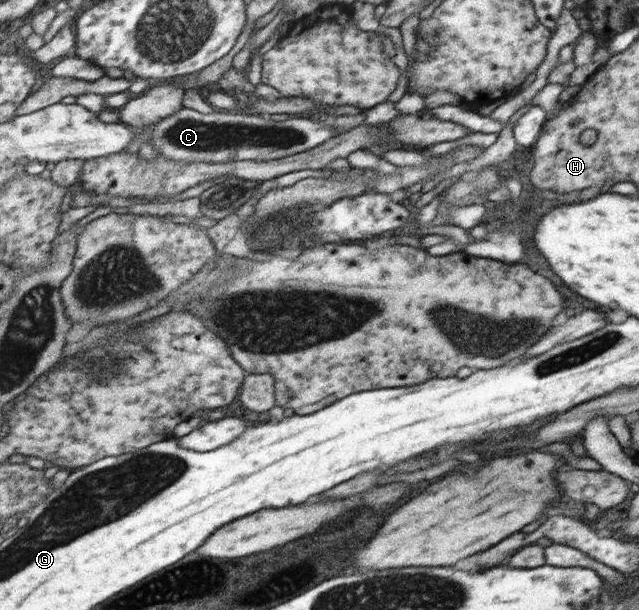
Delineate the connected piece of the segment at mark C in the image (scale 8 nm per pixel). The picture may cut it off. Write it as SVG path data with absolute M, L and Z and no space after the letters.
M182 108L180 111L159 121L152 133L154 150L160 156L174 162L226 163L230 161L266 162L281 159L320 145L333 135L332 118L325 122L308 118L290 118L273 121L268 116L242 114L235 111L202 113Z

